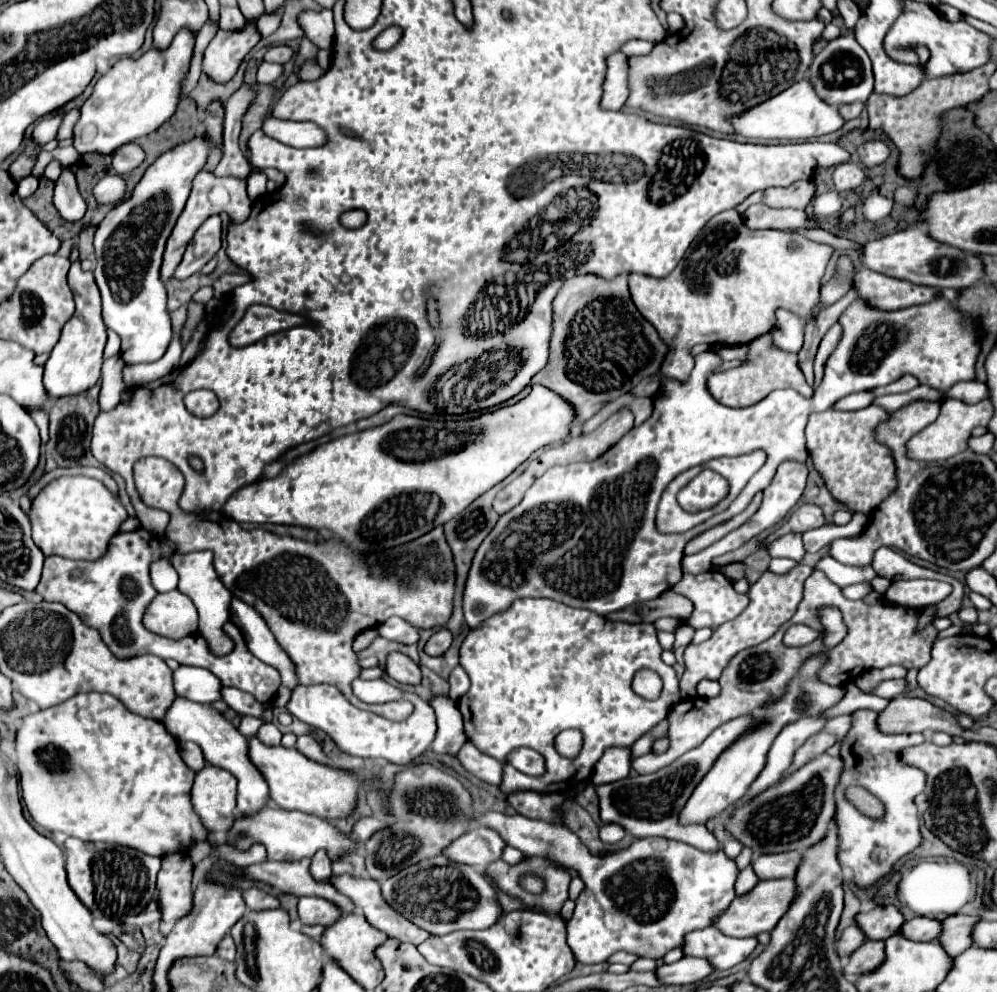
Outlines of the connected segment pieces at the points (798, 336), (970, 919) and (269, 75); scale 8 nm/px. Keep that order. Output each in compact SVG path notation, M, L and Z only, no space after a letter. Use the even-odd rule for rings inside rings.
M789 310L777 312L777 324L771 330L771 340L777 348L787 352L799 352L803 346L803 332L805 332L807 318L801 318Z
M953 914L943 920L943 936L939 936L939 942L951 952L951 956L963 954L967 948L973 946L973 928L979 922L977 916L965 916L965 914Z
M262 62L257 71L258 83L271 85L273 81L279 78L284 71L281 64Z

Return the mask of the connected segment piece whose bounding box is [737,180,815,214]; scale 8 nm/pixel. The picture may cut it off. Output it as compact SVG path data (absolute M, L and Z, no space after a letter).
M799 180L787 188L767 188L767 190L755 192L743 204L739 204L737 210L743 214L743 210L747 210L747 206L757 204L757 202L763 202L763 204L773 206L773 208L803 210L803 208L807 208L807 204L811 202L813 196L815 196L815 182Z

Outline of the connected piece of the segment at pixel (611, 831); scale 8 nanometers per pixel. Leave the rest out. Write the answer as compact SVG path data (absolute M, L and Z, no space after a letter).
M605 824L605 826L601 828L601 840L607 842L607 844L619 842L625 834L627 834L625 828L621 828L619 824Z

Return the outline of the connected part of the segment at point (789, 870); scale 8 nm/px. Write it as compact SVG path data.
M783 852L783 854L771 854L771 856L759 856L753 862L753 870L759 876L759 880L767 878L793 878L803 856L801 852Z

